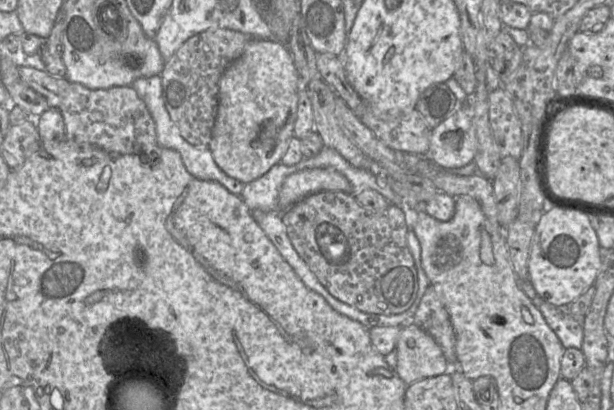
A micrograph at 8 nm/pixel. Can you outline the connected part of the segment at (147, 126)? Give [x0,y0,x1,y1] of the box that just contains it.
[18,61,160,155]

